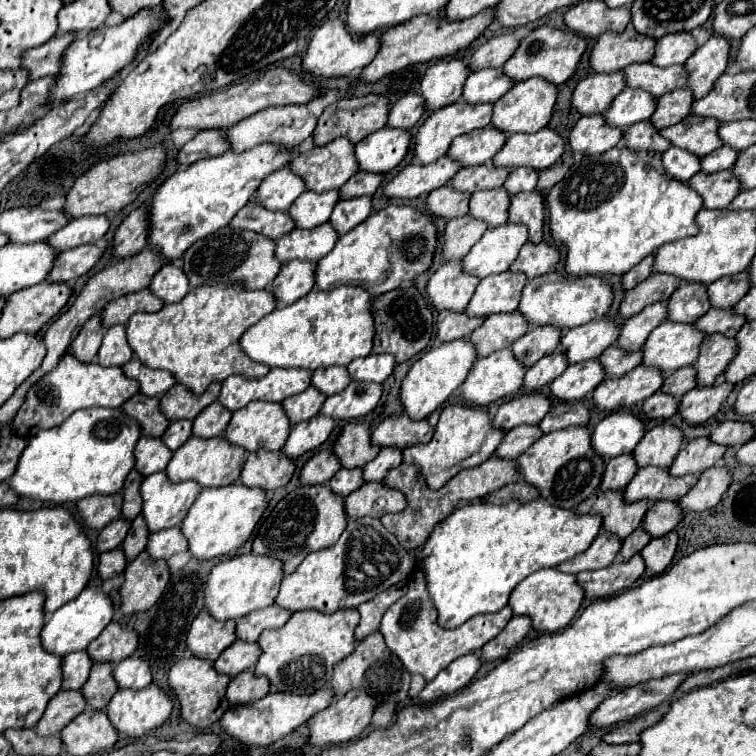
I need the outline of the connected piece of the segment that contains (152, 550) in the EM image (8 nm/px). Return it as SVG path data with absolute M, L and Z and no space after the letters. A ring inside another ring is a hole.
M179 526L149 534L147 548L145 548L145 552L153 560L167 560L169 556L173 556L177 552L183 552L183 550L187 550L187 540L183 538Z

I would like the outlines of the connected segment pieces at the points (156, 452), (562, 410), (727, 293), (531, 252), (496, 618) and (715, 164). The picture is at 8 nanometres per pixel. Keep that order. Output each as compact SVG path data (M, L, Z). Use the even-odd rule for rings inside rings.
M141 438L135 446L135 470L147 478L159 470L165 470L171 456L173 452L165 448L161 438Z
M557 404L539 422L539 428L543 434L549 434L569 426L585 426L589 422L589 414L589 408L583 404Z
M739 272L737 276L727 276L707 286L707 296L711 308L731 308L737 304L745 292L749 290L747 272Z
M541 242L541 244L523 244L517 260L511 264L509 272L523 272L527 280L537 278L541 274L547 274L555 268L559 262L559 252L555 246Z
M415 570L409 578L407 594L403 598L399 598L385 612L385 616L381 620L381 634L385 638L387 648L391 648L391 652L395 656L399 656L399 660L403 662L407 672L421 674L429 682L441 670L445 670L453 660L481 650L483 644L487 644L491 638L495 638L505 628L509 618L511 618L511 608L505 606L501 612L495 612L495 614L479 614L479 616L467 620L465 624L461 624L459 628L453 628L453 630L441 628L437 624L435 608L433 608L429 594L425 590L423 574L419 570ZM409 616L411 616L411 628L409 628Z
M721 146L721 148L717 148L715 152L711 152L711 154L707 154L707 156L701 158L701 172L711 174L711 172L727 170L727 168L733 166L735 158L737 158L737 150L735 150L735 148L731 148L731 146Z

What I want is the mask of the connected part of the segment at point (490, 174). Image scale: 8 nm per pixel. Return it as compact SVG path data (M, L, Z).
M491 164L483 166L473 166L473 168L461 168L451 180L449 188L455 188L459 192L475 192L477 190L489 190L489 188L499 188L503 186L505 178L509 176L509 168L495 168Z

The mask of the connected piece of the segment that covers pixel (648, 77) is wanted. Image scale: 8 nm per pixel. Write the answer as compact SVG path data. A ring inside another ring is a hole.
M649 62L631 64L623 68L627 88L643 88L651 96L663 96L665 92L673 92L677 88L687 86L687 74L683 66L667 66L659 68Z

